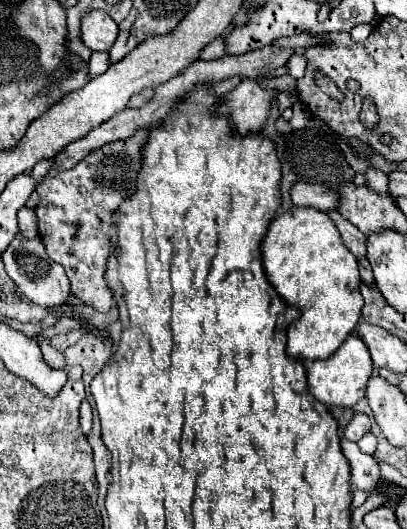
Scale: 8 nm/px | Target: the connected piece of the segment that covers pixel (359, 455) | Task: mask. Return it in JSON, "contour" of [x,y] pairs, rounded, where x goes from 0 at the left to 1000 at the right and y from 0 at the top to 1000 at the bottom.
{"contour":[[[848,828],[838,832],[838,847],[853,870],[862,873],[862,915],[897,930],[921,926],[941,911],[941,904],[936,904],[936,885],[916,866],[916,858],[887,854],[887,847],[872,836]]]}

